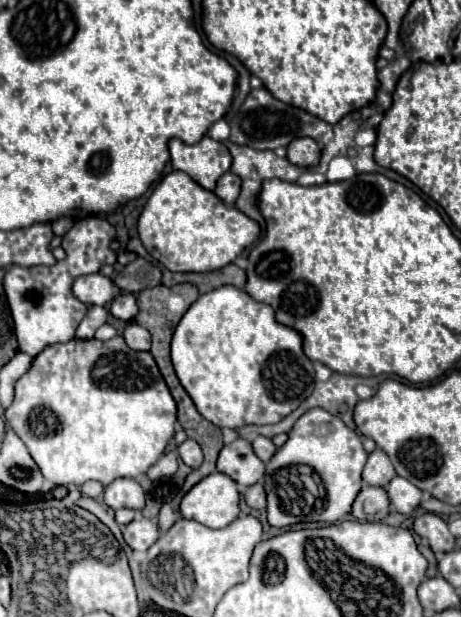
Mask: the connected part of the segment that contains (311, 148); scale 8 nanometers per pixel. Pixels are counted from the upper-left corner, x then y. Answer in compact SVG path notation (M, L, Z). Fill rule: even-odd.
M298 137L288 145L288 161L298 167L316 167L320 161L320 147L310 137Z

